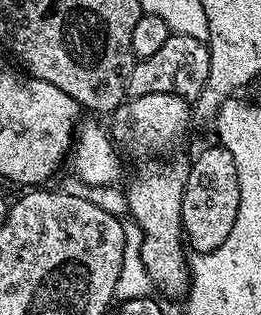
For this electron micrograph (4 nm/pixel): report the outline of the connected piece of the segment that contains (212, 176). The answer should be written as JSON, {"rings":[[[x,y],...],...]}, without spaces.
{"rings":[[[220,145],[206,147],[189,164],[186,172],[186,184],[182,190],[182,233],[189,250],[194,253],[205,253],[212,249],[220,249],[232,233],[232,225],[236,225],[236,213],[240,209],[240,181],[236,177],[236,161],[232,161],[232,153]]]}

